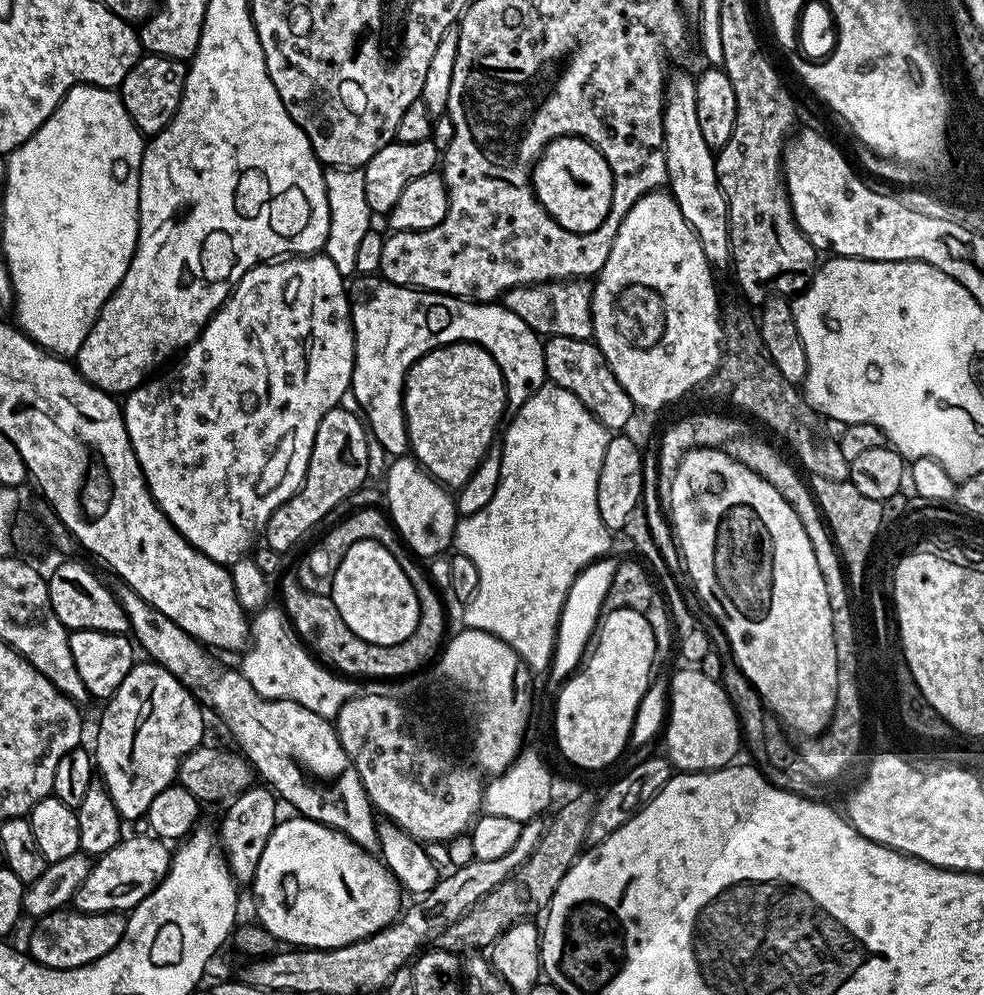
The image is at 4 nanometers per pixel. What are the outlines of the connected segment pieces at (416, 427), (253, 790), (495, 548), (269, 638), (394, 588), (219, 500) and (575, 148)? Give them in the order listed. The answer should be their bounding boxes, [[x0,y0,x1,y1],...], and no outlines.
[[404,342,507,488],[218,786,278,885],[455,382,610,674],[238,602,360,721],[330,540,420,646],[122,254,356,566],[532,136,612,232]]

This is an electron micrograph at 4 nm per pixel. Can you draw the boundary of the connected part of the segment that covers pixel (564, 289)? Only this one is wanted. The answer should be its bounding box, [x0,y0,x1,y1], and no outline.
[502,280,592,340]

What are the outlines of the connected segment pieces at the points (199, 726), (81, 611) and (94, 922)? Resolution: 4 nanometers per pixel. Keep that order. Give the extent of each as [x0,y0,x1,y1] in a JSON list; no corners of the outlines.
[[94,663,205,822],[46,560,129,634],[27,910,126,968]]

